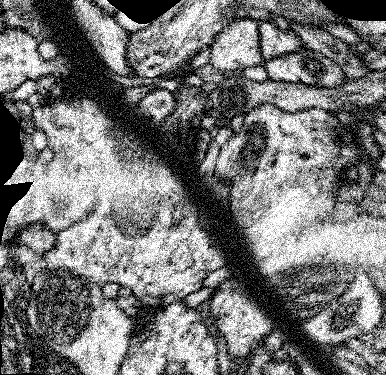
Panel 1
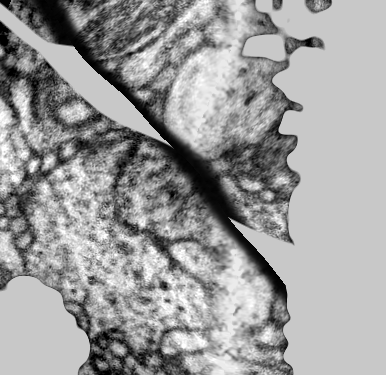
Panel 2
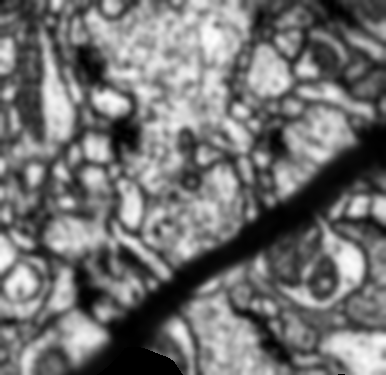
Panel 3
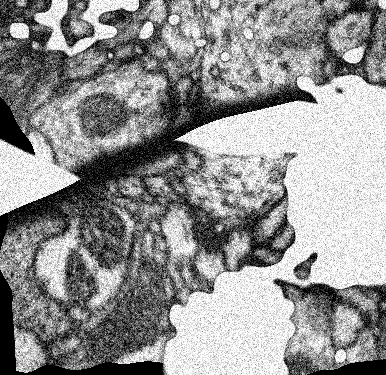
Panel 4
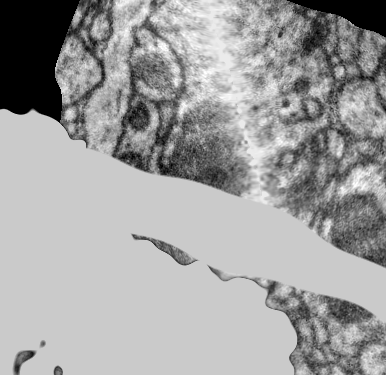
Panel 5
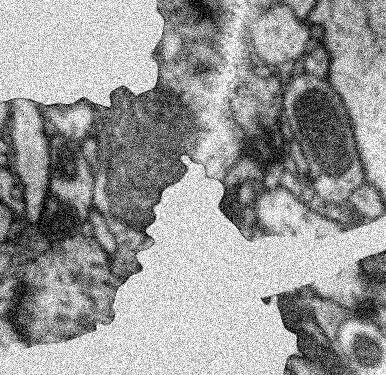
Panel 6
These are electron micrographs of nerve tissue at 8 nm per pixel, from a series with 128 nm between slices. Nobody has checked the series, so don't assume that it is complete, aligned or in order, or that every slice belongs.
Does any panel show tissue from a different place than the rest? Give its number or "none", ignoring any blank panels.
none

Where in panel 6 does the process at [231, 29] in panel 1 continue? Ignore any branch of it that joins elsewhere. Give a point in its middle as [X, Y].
[280, 40]

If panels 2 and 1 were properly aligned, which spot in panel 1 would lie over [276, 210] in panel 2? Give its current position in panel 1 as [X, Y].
[187, 82]

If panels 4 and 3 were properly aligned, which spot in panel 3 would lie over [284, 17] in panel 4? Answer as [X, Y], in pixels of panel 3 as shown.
[145, 69]

